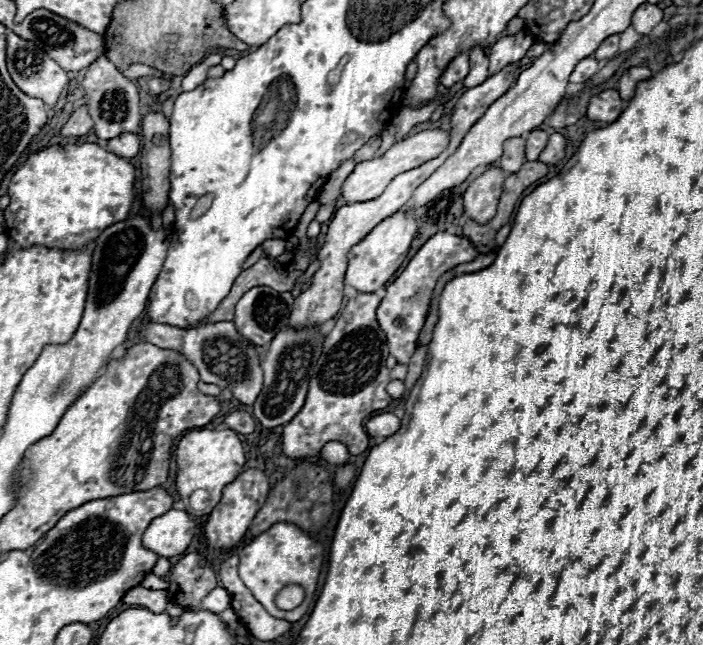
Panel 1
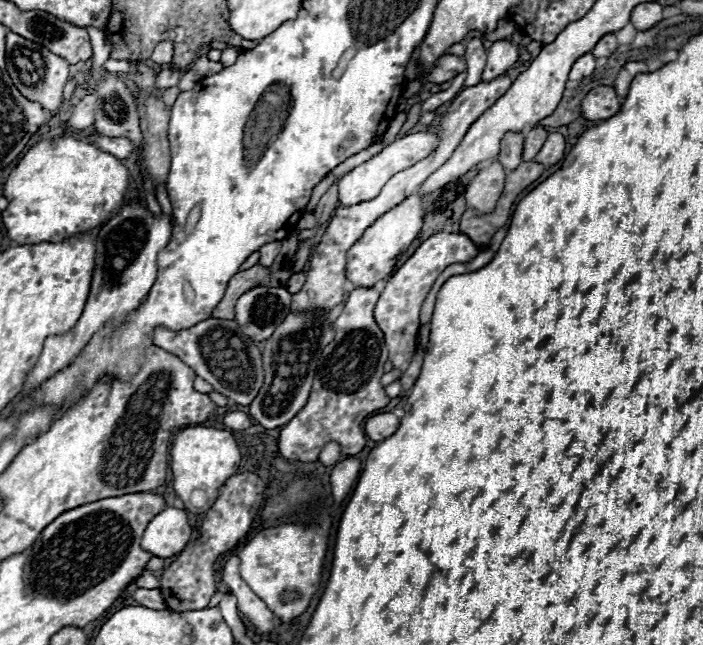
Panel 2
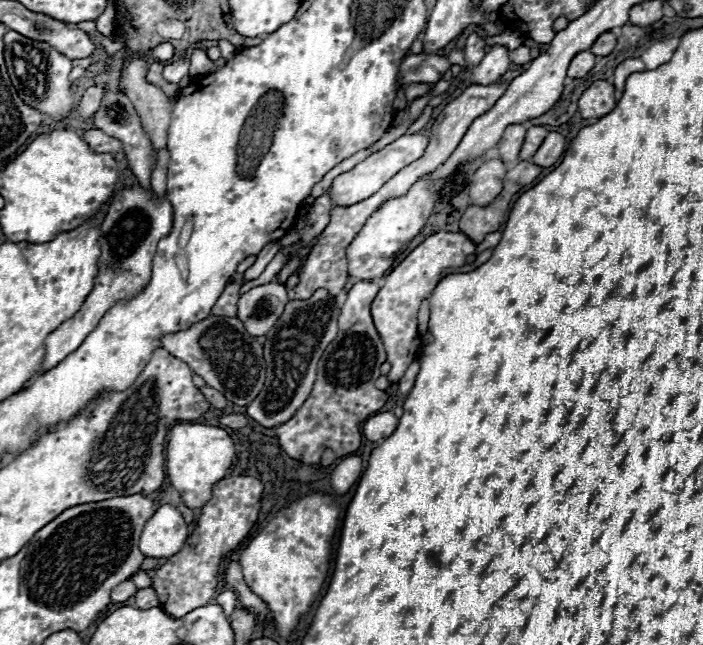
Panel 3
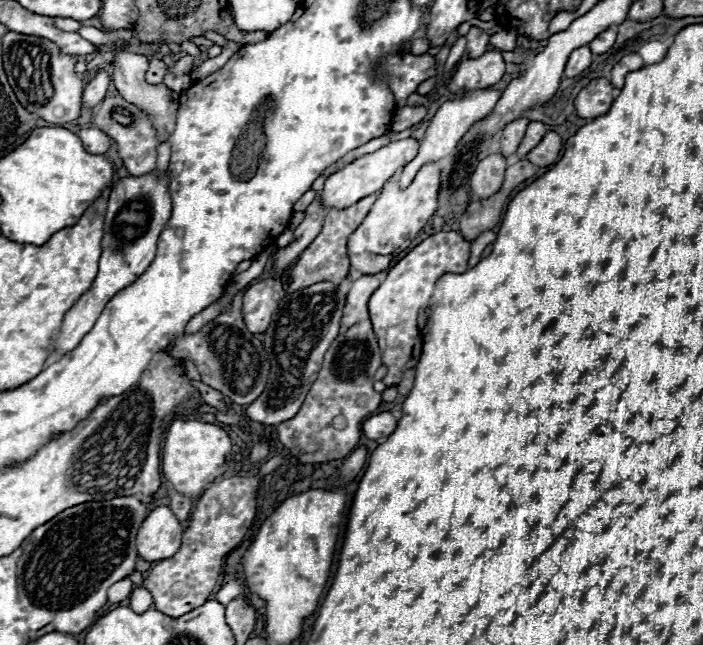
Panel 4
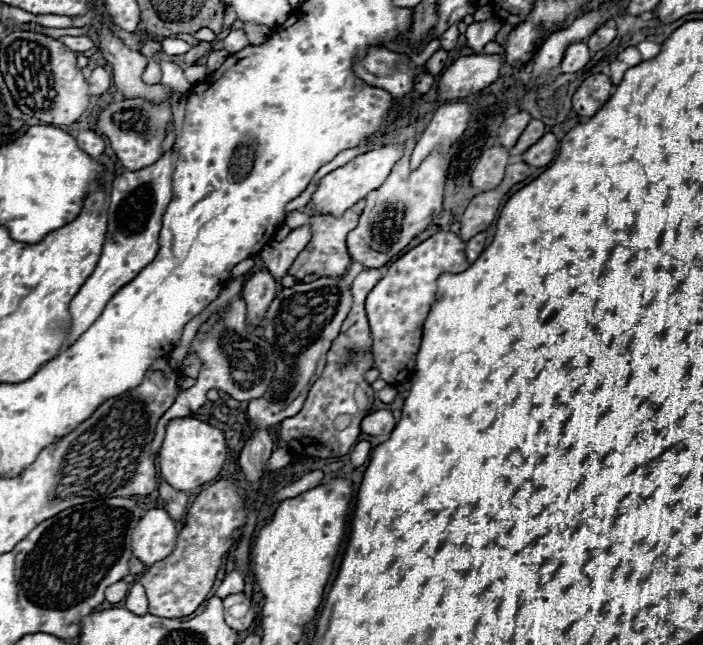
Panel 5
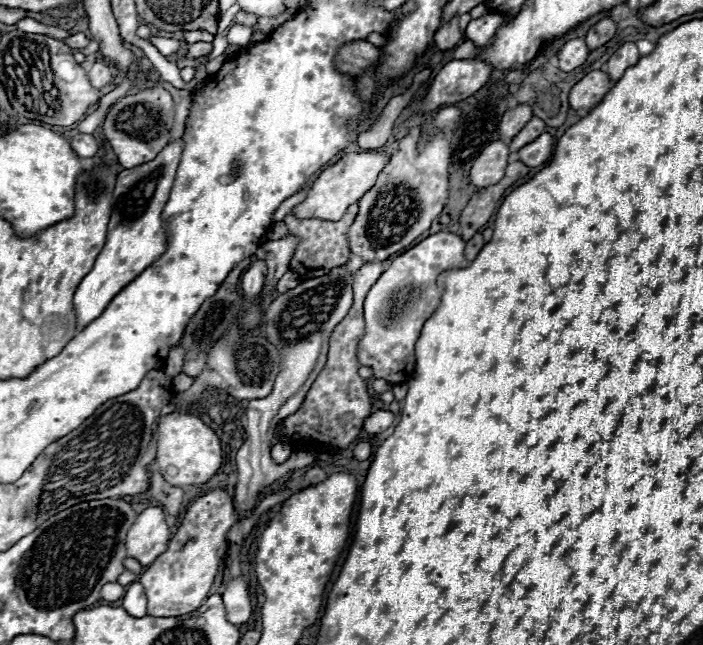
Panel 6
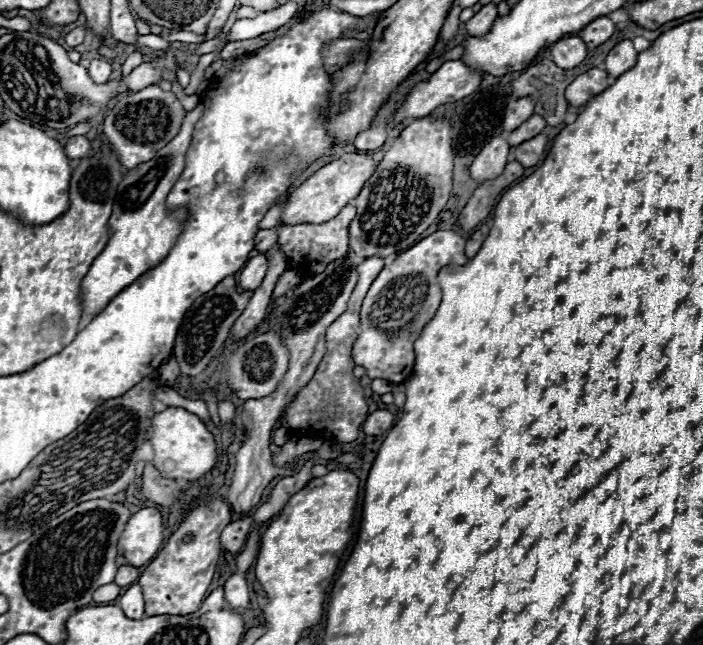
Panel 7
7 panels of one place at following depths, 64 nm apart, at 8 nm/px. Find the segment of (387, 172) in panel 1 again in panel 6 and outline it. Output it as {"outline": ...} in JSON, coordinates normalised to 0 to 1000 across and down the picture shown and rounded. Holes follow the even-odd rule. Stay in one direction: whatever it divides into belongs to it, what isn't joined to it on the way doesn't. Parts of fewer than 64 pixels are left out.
{"outline":[[[523,233],[523,236],[495,236],[489,239],[475,257],[458,264],[458,270],[444,282],[435,307],[415,322],[415,335],[421,338],[452,338],[452,341],[484,341],[498,316],[506,316],[512,304],[532,288],[538,270],[543,267],[546,254],[552,251],[549,236]]]}

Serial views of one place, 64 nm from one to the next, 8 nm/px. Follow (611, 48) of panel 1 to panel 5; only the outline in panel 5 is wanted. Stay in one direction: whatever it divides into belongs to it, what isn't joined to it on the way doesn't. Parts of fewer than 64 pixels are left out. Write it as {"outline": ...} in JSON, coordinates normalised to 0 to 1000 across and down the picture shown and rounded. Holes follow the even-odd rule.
{"outline":[[[862,34],[834,62],[834,68],[842,81],[851,81],[851,78],[862,74],[873,62],[873,56],[876,56],[876,40],[871,40],[871,34]]]}

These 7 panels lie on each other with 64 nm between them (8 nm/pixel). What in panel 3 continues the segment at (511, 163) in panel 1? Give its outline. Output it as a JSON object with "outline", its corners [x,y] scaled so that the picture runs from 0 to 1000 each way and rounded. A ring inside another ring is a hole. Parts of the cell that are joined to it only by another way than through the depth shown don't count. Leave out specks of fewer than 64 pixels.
{"outline":[[[743,189],[743,192],[728,192],[728,195],[720,198],[720,205],[717,205],[714,217],[711,217],[711,245],[720,254],[737,248],[737,236],[740,236],[740,226],[745,220],[751,195],[754,195],[751,189]]]}

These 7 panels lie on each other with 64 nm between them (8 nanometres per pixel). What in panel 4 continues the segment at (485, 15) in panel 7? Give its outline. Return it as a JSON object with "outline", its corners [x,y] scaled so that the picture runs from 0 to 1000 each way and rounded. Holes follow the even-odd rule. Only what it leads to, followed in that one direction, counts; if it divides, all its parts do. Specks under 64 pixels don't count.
{"outline":[[[671,40],[669,50],[663,53],[666,59],[666,90],[677,90],[677,87],[686,87],[691,81],[691,71],[694,71],[694,62],[697,62],[697,53],[691,53],[688,47]]]}

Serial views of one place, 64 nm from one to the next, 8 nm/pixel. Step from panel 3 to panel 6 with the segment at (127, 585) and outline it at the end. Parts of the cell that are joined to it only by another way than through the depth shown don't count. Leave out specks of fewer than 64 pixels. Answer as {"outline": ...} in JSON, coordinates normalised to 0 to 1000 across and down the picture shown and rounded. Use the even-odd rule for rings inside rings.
{"outline":[[[156,902],[156,905],[151,905],[145,915],[142,915],[142,930],[151,930],[151,933],[165,933],[165,930],[171,930],[174,927],[174,921],[176,921],[176,909],[171,909],[168,902]]]}

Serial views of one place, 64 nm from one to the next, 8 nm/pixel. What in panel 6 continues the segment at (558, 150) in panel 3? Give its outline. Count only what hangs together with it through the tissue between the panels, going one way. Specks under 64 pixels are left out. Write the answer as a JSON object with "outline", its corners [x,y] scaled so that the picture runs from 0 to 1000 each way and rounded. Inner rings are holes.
{"outline":[[[774,205],[760,220],[748,223],[745,229],[740,229],[737,233],[737,245],[748,257],[768,257],[782,245],[785,223],[788,223],[788,214],[780,205]]]}

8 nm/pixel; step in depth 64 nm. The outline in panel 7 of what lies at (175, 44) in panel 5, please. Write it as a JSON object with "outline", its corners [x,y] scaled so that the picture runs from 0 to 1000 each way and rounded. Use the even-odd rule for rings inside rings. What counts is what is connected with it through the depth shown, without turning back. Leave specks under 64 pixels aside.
{"outline":[[[196,53],[196,68],[199,68],[199,71],[219,74],[219,78],[228,78],[228,81],[233,81],[233,78],[239,78],[239,74],[242,74],[242,65],[230,62],[230,59],[228,59],[228,56],[222,56],[222,53],[211,53],[211,56]]]}

